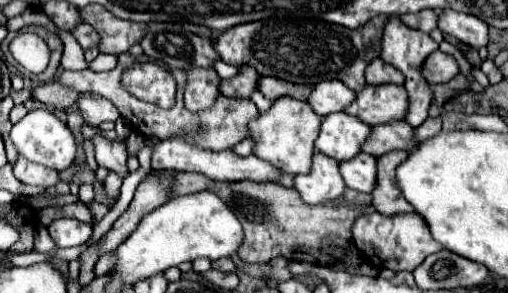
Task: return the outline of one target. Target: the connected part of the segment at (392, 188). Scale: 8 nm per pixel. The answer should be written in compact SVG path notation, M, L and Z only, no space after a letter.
M392 151L378 157L378 185L372 193L372 205L382 215L414 211L414 207L402 197L402 191L396 185L396 167L406 161L406 157L406 151Z

